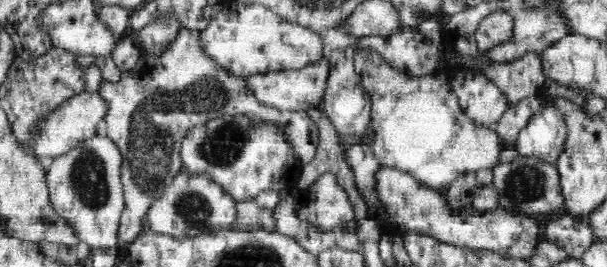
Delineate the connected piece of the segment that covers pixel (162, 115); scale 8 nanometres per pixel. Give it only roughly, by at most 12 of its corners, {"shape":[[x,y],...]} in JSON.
{"shape":[[183,29],[159,58],[100,86],[124,156],[119,244],[182,172],[192,125],[244,116],[279,128],[302,167],[305,112],[260,102]]}

